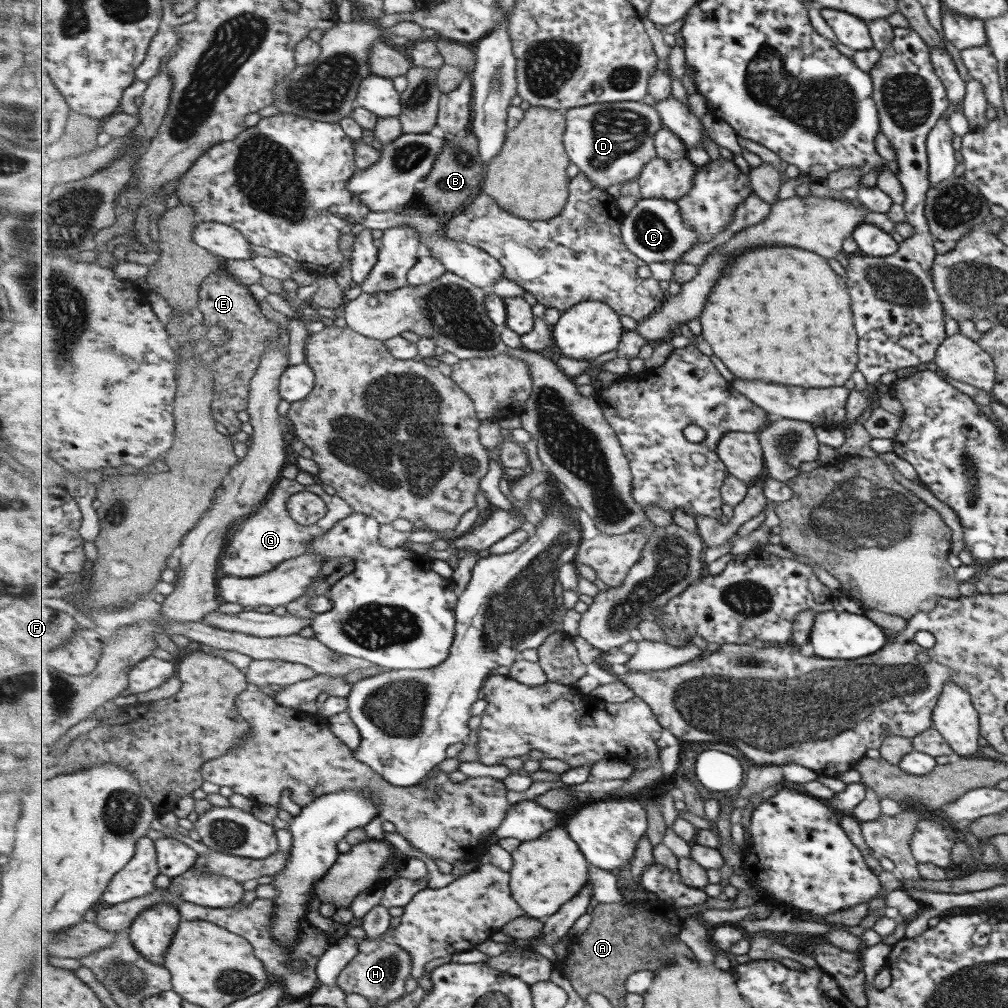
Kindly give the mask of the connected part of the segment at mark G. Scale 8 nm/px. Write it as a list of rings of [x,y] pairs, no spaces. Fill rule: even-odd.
[[[283,477],[271,490],[271,494],[269,494],[264,504],[259,507],[259,510],[256,510],[247,520],[241,521],[231,534],[220,560],[222,570],[227,575],[241,578],[265,574],[270,570],[276,569],[281,563],[285,563],[287,559],[294,559],[309,552],[313,541],[317,540],[319,536],[323,536],[323,534],[331,532],[337,524],[341,524],[343,520],[353,516],[354,512],[354,508],[343,498],[338,495],[329,496],[323,490],[321,483],[304,486],[297,480]],[[299,492],[313,492],[313,494],[323,498],[323,501],[327,504],[328,511],[320,522],[305,526],[297,523],[289,515],[287,502],[289,502],[291,496]]]

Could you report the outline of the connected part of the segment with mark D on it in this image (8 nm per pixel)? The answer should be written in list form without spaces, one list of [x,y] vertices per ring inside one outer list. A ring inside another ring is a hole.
[[[643,101],[603,102],[566,110],[565,116],[565,145],[570,161],[599,188],[607,190],[615,184],[623,185],[631,180],[637,180],[646,166],[658,156],[655,137],[665,127],[662,117],[653,105],[645,104]]]

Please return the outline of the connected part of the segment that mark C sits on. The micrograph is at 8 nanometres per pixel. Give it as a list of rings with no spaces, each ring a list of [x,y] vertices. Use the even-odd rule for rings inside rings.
[[[663,198],[641,199],[623,221],[623,238],[631,252],[647,264],[679,263],[688,250],[701,244],[698,232],[686,224],[676,201]]]

